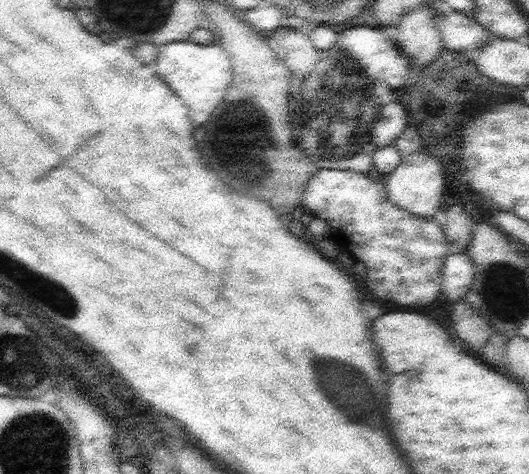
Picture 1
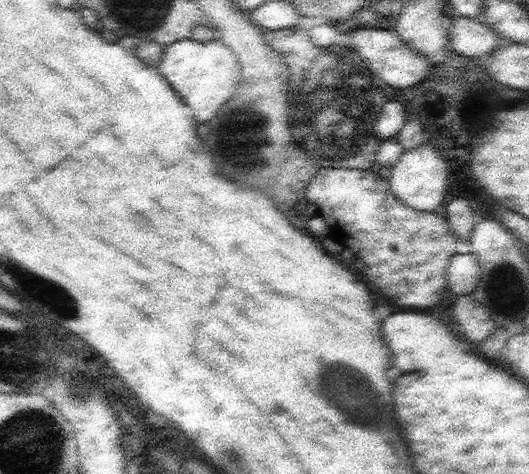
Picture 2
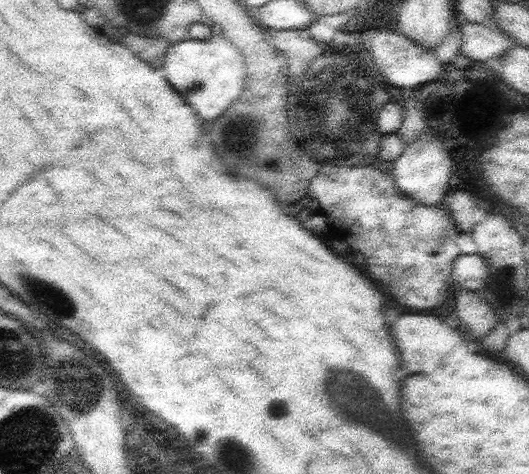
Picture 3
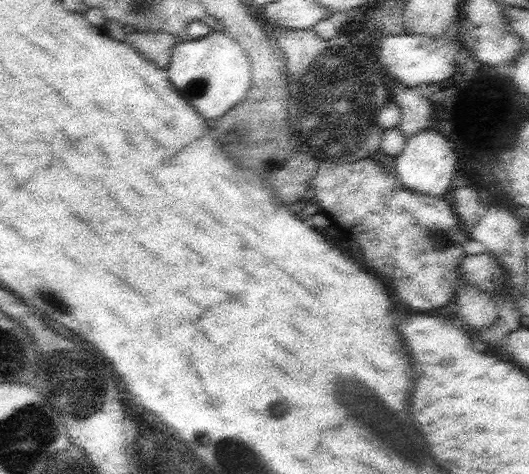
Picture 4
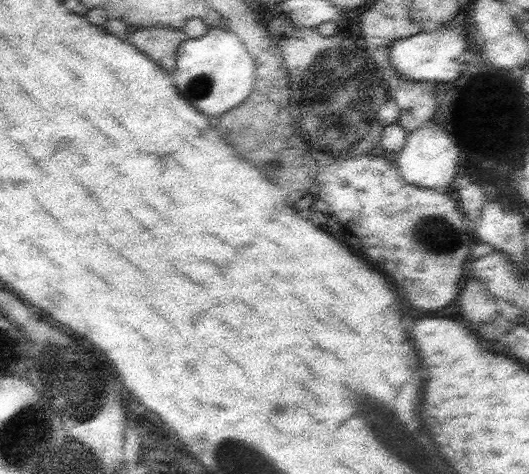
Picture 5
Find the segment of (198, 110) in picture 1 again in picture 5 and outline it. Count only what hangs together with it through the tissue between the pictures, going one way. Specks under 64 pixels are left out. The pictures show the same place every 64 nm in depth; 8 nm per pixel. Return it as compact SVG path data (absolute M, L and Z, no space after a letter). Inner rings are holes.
M225 24L223 28L209 28L207 34L197 40L185 40L177 50L175 64L175 84L179 96L189 100L205 116L219 116L237 104L243 104L251 96L257 80L255 60L249 56L245 46L231 34Z

